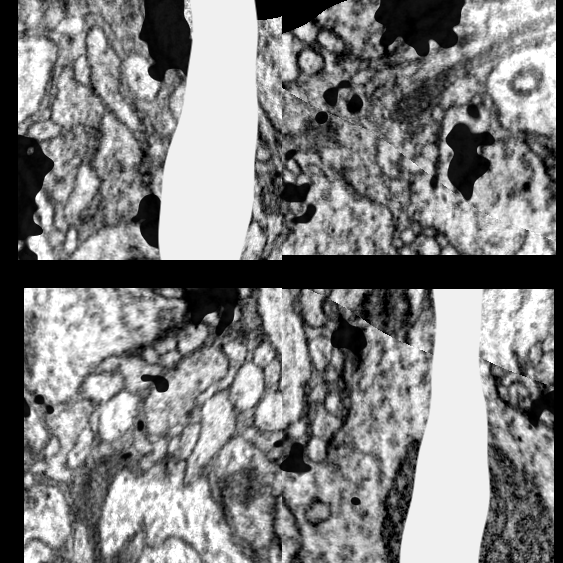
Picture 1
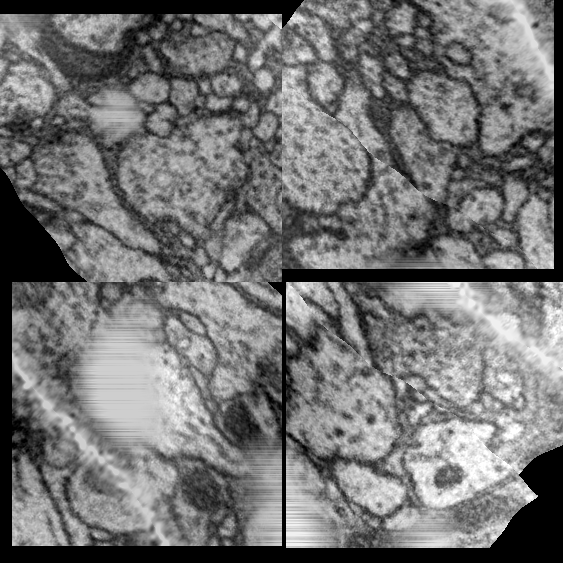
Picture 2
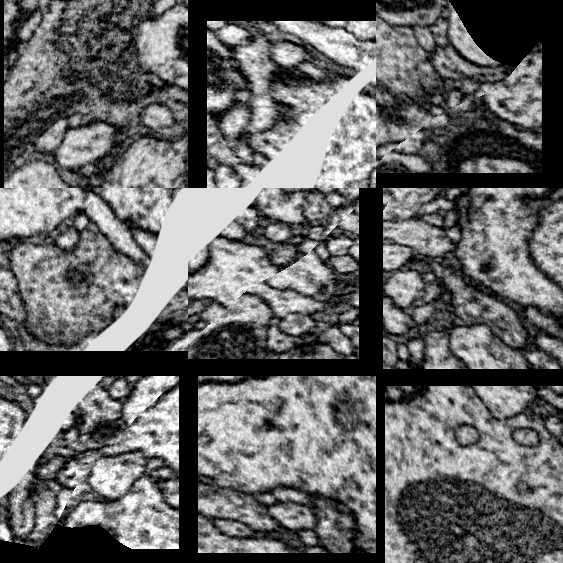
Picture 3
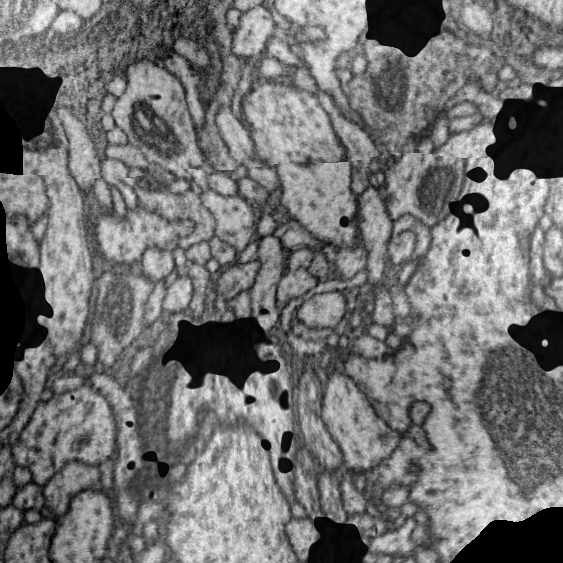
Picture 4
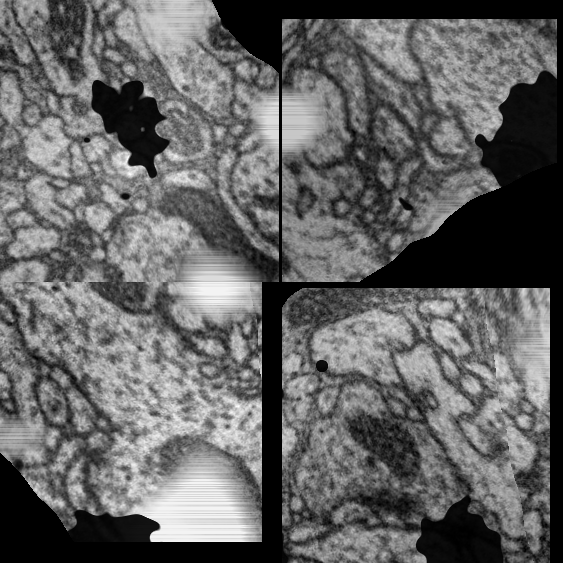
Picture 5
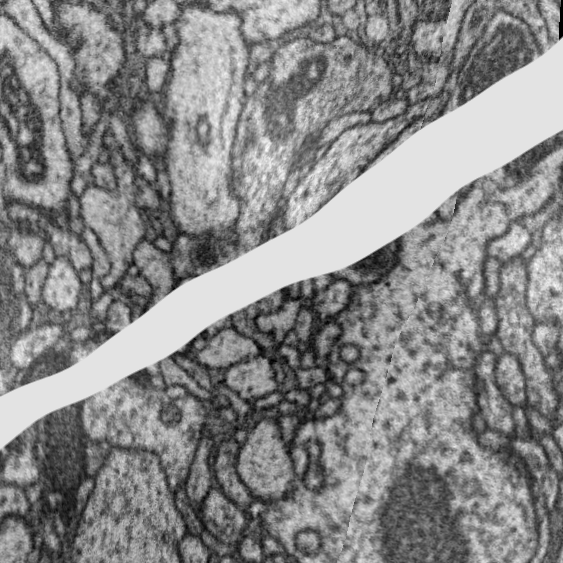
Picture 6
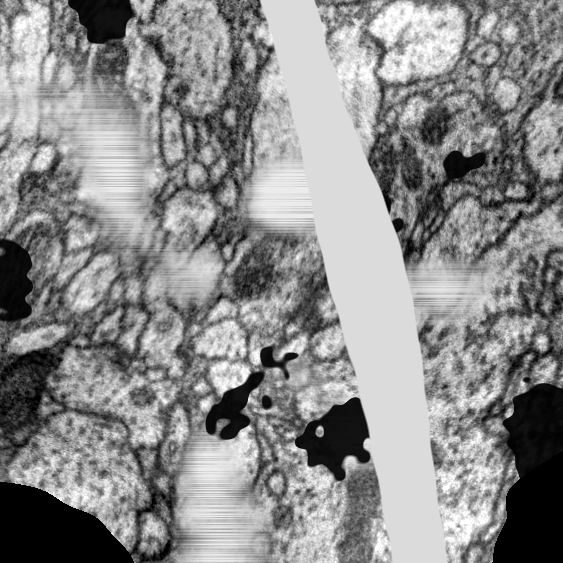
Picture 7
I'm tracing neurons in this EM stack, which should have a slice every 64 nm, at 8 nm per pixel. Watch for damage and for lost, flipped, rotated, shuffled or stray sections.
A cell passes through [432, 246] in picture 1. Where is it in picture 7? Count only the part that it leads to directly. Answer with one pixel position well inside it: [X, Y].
[196, 177]

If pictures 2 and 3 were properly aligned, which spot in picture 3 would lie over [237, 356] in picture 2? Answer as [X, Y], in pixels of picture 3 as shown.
[151, 519]

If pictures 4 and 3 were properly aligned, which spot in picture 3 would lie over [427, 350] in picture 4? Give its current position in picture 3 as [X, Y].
[411, 425]

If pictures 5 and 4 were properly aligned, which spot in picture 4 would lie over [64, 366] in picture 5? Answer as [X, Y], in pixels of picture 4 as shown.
[526, 224]

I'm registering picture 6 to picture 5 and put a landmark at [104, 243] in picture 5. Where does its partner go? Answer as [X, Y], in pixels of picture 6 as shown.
[161, 387]

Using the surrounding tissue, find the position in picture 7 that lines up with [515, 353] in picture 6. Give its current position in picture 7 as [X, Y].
[557, 359]

